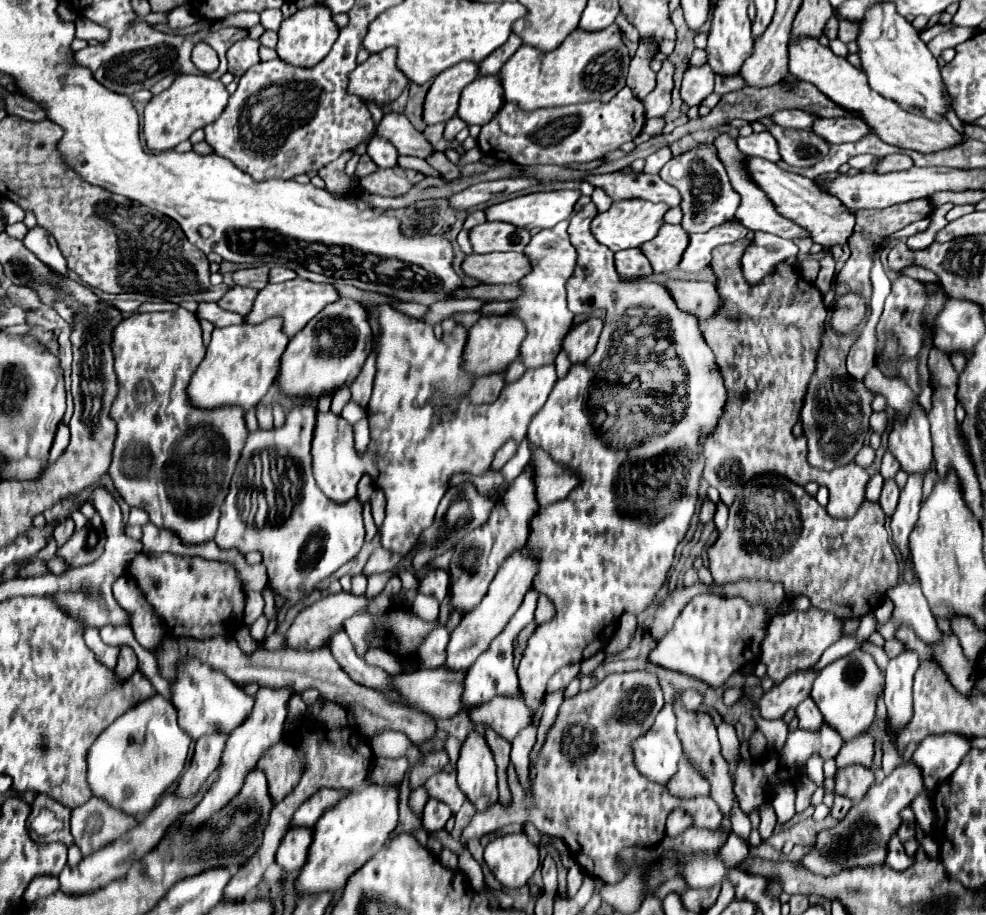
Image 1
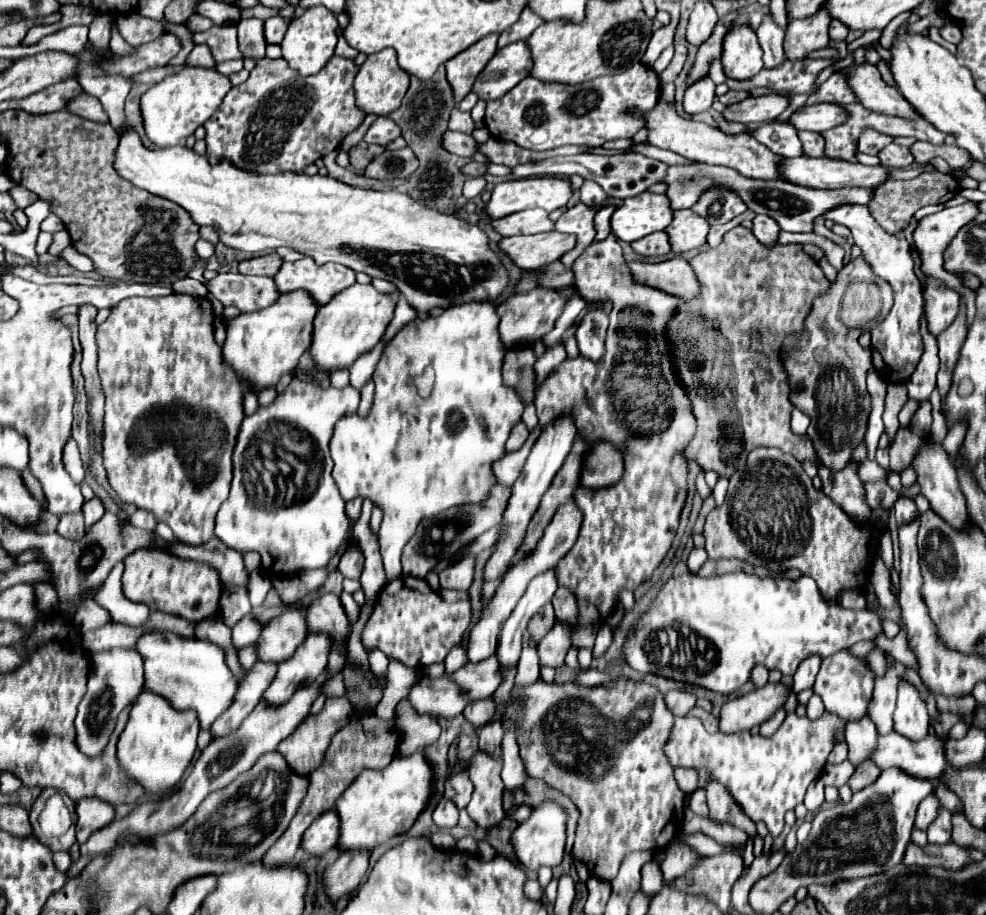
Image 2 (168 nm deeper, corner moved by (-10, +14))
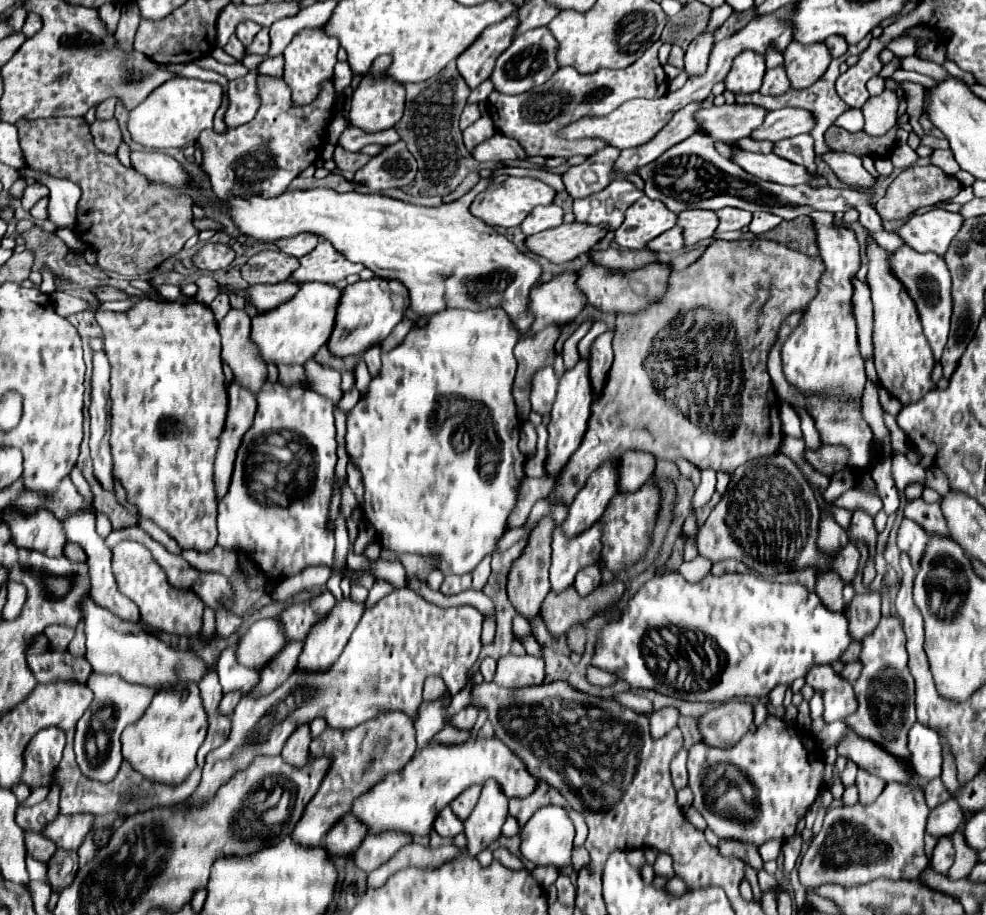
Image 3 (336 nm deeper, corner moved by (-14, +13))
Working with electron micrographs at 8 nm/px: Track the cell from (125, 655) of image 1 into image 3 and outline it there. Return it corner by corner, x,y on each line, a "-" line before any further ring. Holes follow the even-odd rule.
94,673
90,675
88,687
94,691
94,701
76,727
76,739
74,739
76,763
84,777
108,783
116,777
124,761
120,753
122,731
142,717
142,711
146,711
146,707
150,705
150,699
154,697
156,689
126,683
124,679
118,679
118,675
94,675

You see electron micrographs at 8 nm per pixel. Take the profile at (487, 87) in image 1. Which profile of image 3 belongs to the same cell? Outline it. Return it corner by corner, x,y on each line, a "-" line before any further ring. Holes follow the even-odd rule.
538,27
538,29
526,31
522,35
516,35
512,45
498,57
496,69
490,77
496,91
506,93
506,95
518,95
536,85
546,83
558,71
556,53
558,53
558,43
548,27

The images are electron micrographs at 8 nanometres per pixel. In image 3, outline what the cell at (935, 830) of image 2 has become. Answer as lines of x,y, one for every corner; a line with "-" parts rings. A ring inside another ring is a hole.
938,839
938,845
934,849
932,855
932,863
934,863
934,871
946,875
948,869
954,863
954,847
952,847
952,839

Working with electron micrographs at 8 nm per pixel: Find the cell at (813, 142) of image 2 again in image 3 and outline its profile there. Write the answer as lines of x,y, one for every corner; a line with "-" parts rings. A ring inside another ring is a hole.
824,153
824,161
836,173
836,177
854,189
872,189
876,179
862,167
862,161
856,155
846,153

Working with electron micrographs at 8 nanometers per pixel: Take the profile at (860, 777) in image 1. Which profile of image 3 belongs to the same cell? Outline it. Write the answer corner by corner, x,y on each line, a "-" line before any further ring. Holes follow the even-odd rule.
858,771
856,787
860,791
860,801
862,803
874,803
878,799
878,795
882,793
882,789
886,787
886,781
878,779
874,775
866,775
866,771

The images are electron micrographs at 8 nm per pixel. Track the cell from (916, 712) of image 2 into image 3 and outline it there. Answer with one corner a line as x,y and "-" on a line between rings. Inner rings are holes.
916,723
908,735
908,747
920,779
932,781
942,775
942,745
934,731

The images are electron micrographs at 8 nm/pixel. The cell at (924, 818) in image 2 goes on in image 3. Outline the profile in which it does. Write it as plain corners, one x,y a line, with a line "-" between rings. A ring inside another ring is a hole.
950,799
950,801
946,801
946,803
942,803
942,805
938,805
936,809
930,811
926,833
930,833
936,839
950,837
962,825
964,825
964,813
962,813
958,801

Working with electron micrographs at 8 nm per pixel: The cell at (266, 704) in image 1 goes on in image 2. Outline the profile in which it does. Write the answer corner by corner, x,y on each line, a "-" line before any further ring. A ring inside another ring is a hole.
310,632
310,638
302,642
298,654
286,662
278,662
278,672
270,686
264,690
264,702
270,706
286,704
294,692
298,692
306,682
314,682
326,668
330,654
330,640
326,634

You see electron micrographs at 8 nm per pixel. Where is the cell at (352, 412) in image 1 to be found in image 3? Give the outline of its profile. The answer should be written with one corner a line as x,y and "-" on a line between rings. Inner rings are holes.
266,381
262,385
262,389
258,391
258,411
256,411
254,423
246,431
246,435
242,437
242,445
240,445
238,457
234,461
234,473
232,473
230,491
226,493
226,497
218,505
218,545
224,547
224,549
230,549
230,551
244,551
272,579
282,579
282,577
296,575
296,573
300,573
308,565
320,565
320,563
322,565
332,565
332,559
334,559
334,535
326,529
328,501
330,501
330,495
332,495
332,479
334,479
334,467
336,467
336,459
338,459
336,457
336,427
334,427
334,415
332,415
332,411
334,411
334,403
328,397
322,397
322,395
318,395
314,391
308,391
308,389
302,389
302,387
286,387
282,383
270,383
270,381
-
266,437
274,437
274,439
282,437
284,439
284,447
288,447
294,453
294,455
290,455
288,467
280,467
280,459
278,459
278,463
264,463
266,451
260,453
260,447
266,441

